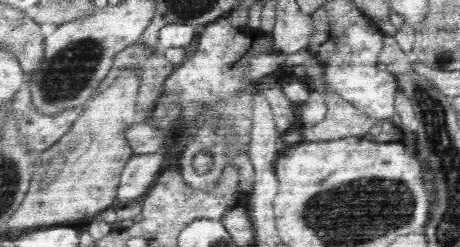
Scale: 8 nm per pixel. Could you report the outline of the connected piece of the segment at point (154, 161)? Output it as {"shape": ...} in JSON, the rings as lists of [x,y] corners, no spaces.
{"shape":[[[164,151],[148,155],[133,155],[121,172],[116,205],[141,201],[162,171]]]}

